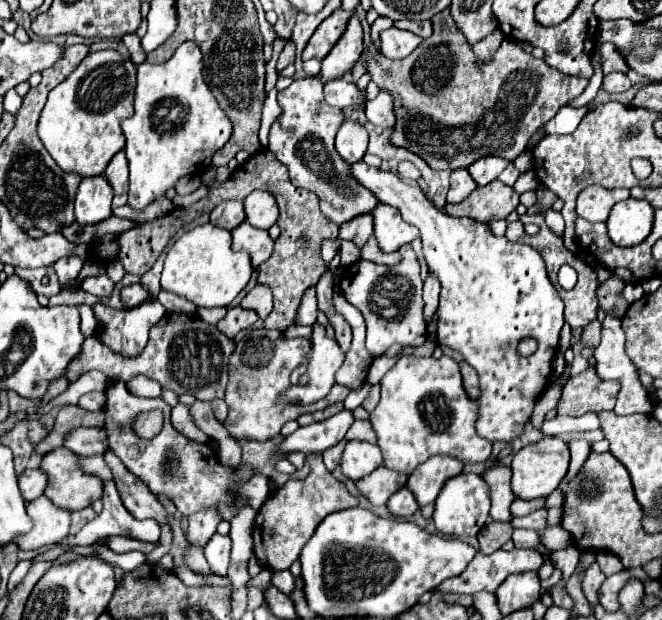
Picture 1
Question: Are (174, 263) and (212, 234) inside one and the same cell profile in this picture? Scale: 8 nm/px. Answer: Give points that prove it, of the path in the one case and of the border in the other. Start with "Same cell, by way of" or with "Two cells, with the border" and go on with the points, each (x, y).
Same cell, by way of (191, 246)

